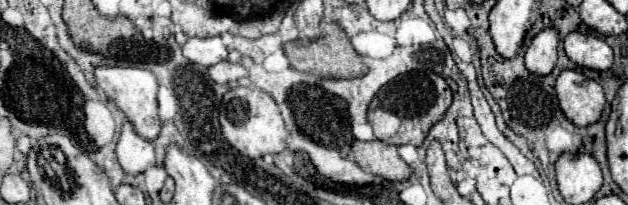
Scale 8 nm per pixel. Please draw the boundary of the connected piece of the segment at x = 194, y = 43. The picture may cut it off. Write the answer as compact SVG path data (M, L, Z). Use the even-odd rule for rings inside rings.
M189 38L183 46L183 56L205 68L227 60L227 48L221 38Z

